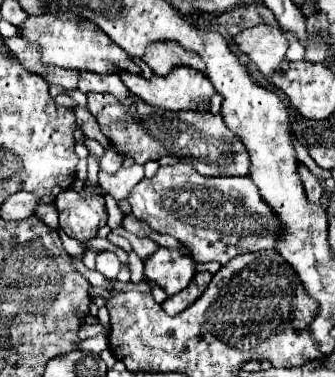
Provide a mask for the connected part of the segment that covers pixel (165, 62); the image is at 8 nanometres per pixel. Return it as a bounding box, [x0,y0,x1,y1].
[142,41,204,75]

